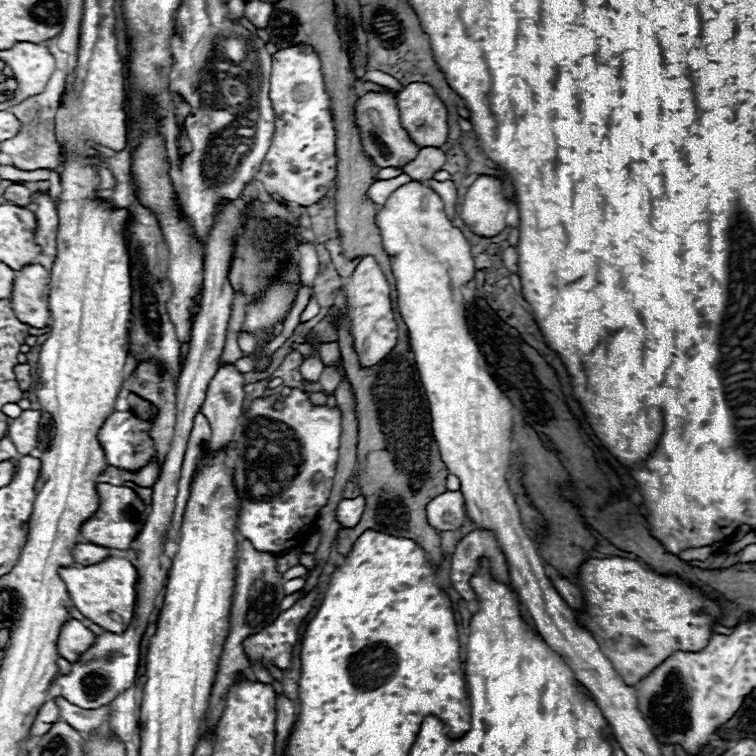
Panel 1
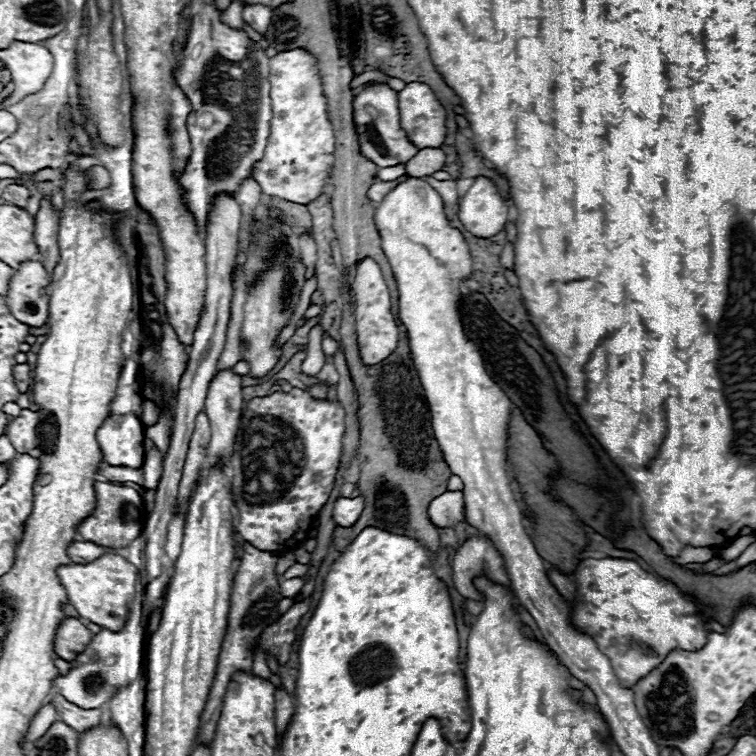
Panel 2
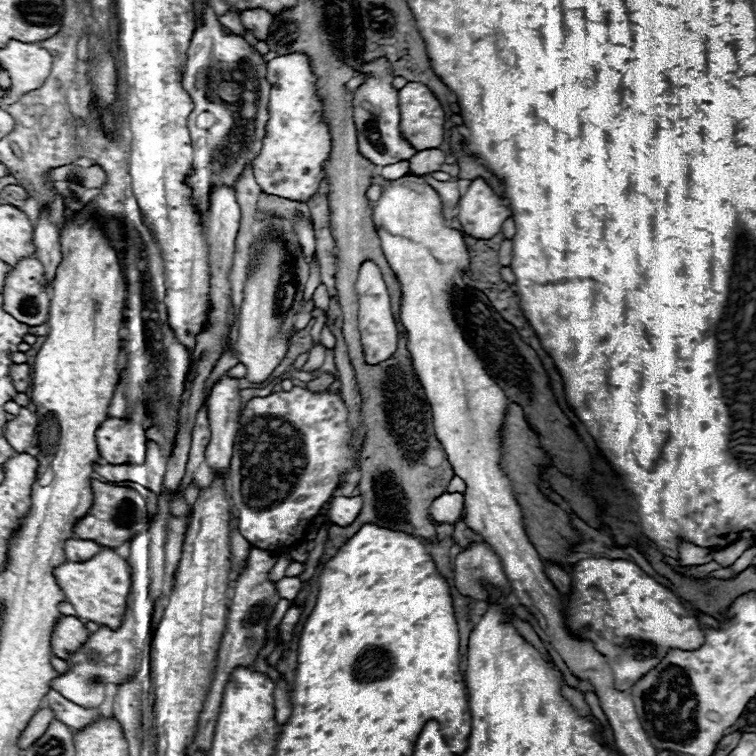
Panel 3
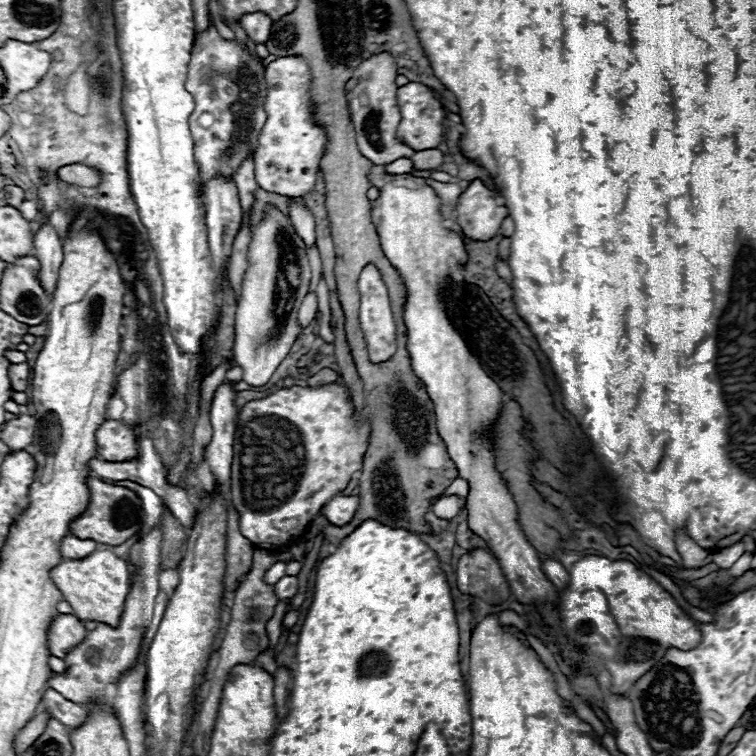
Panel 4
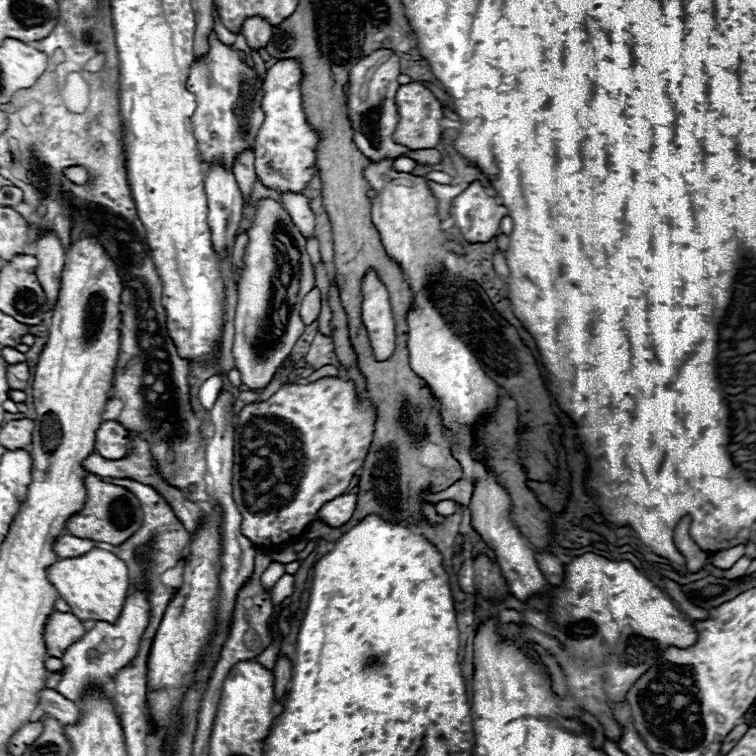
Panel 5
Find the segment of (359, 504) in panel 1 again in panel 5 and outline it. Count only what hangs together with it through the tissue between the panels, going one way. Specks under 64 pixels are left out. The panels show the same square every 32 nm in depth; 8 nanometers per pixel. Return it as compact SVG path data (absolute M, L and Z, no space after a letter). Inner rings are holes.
M356 494L338 496L338 498L326 502L326 504L320 508L318 514L316 514L316 518L322 520L324 524L332 526L332 528L338 528L338 526L346 524L346 522L352 518L352 514L354 514L354 510L356 510L356 504L358 504L358 496L356 496Z

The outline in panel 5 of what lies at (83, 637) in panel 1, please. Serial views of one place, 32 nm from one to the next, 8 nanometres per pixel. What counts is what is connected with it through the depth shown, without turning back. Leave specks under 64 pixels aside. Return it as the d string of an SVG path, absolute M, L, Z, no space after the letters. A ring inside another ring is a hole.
M54 610L44 626L44 642L50 656L62 658L66 644L74 644L84 636L82 622L72 612L58 612Z

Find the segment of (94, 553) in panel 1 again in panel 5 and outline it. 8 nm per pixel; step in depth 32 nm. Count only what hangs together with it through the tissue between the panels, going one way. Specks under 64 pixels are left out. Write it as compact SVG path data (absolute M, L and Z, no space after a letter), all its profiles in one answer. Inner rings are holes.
M64 534L64 536L58 536L56 538L54 552L60 558L62 556L80 556L82 552L88 552L92 546L94 546L92 540L82 540L82 538L76 538L72 534Z

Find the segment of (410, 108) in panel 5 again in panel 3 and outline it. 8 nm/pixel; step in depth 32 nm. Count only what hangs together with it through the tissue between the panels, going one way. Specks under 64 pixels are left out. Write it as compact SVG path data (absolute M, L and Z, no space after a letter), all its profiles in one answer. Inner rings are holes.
M408 82L398 90L398 106L400 132L412 148L426 150L442 144L446 114L428 86Z

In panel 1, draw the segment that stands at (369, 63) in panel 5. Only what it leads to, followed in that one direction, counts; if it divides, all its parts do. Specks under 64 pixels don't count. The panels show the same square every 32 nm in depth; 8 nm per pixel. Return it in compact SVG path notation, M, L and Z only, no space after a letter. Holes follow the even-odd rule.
M382 88L380 92L368 92L358 98L356 102L356 124L362 136L362 148L368 158L372 158L380 168L386 166L406 166L410 160L416 158L420 148L410 140L408 132L400 124L396 96L392 90Z

